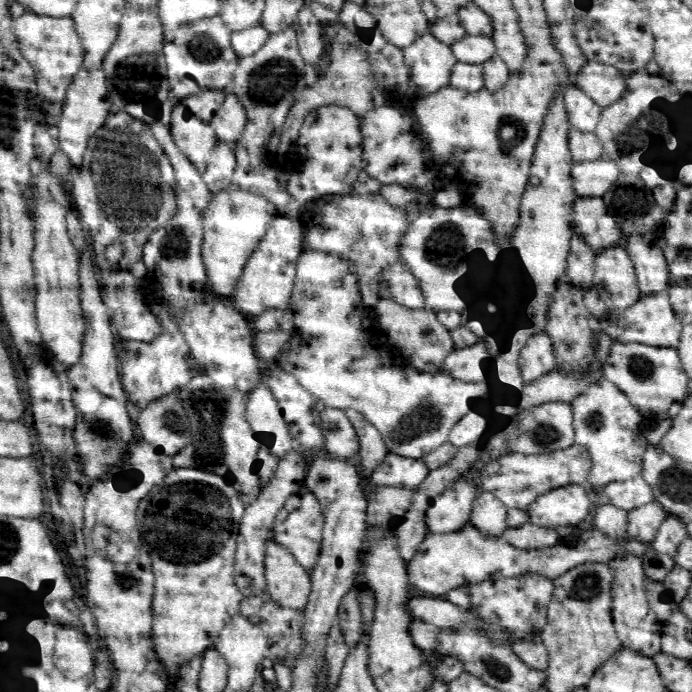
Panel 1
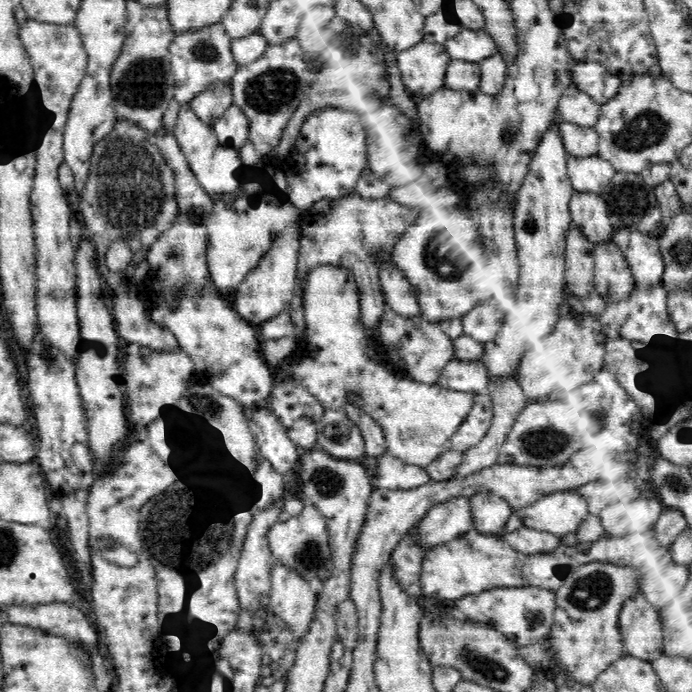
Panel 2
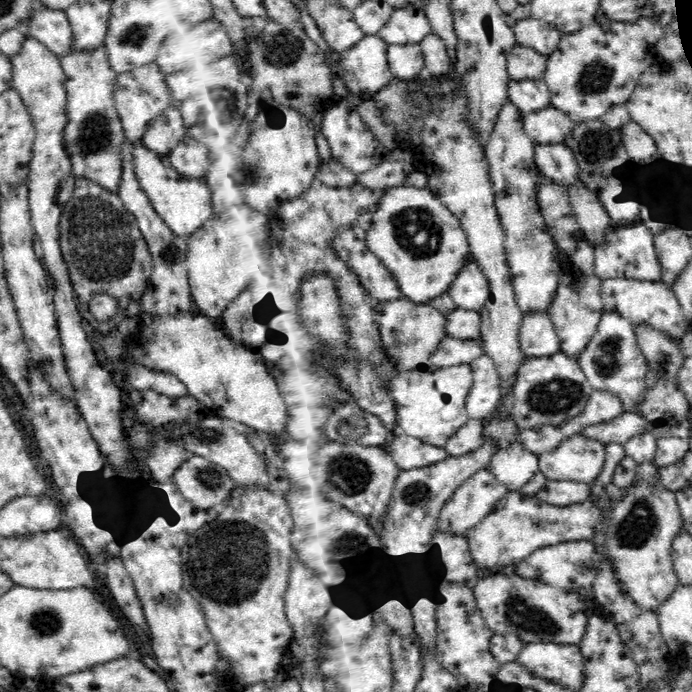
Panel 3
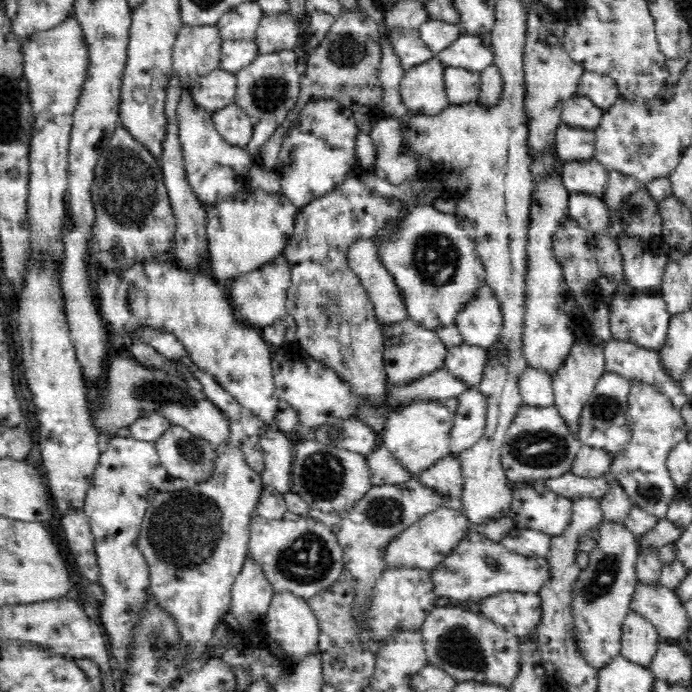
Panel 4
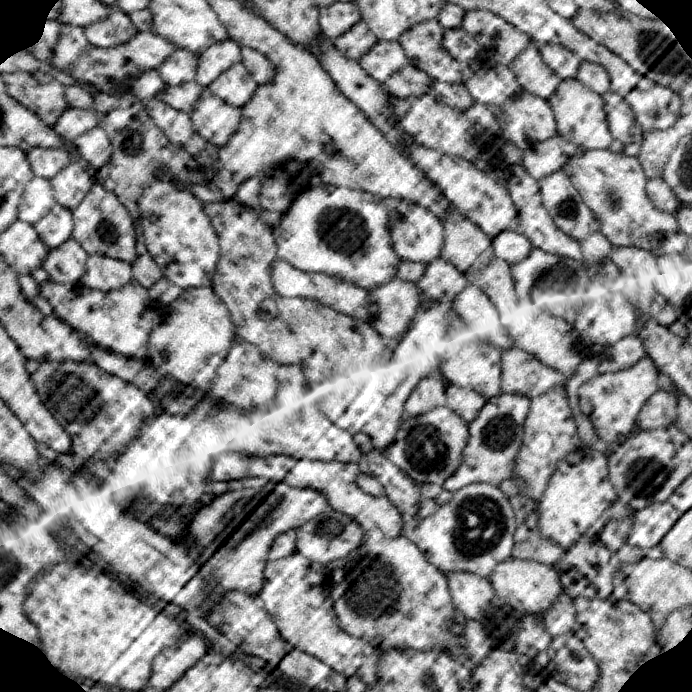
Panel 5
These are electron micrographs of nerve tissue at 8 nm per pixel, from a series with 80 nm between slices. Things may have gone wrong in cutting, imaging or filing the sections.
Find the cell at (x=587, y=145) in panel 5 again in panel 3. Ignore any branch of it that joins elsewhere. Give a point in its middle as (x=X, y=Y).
(x=675, y=251)

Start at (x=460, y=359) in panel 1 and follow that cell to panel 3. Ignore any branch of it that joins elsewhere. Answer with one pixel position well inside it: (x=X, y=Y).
(x=452, y=352)

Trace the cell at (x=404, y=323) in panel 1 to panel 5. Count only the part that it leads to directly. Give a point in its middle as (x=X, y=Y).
(x=394, y=306)

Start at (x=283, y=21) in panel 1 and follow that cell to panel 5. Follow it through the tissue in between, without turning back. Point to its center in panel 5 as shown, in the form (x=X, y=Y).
(x=70, y=187)

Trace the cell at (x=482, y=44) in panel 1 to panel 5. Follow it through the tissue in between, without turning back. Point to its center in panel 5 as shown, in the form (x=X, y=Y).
(x=217, y=59)

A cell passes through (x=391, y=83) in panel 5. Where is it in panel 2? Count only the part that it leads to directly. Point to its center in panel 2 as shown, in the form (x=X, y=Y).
(x=589, y=213)

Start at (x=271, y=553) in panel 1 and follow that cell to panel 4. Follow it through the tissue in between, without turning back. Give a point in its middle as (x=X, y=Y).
(x=290, y=624)

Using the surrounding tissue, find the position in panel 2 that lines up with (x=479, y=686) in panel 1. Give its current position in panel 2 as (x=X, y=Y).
(x=481, y=690)

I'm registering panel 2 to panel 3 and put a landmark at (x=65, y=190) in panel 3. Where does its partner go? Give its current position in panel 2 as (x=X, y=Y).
(x=106, y=134)

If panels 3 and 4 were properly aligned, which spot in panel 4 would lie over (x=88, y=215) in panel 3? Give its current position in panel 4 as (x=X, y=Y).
(x=121, y=159)

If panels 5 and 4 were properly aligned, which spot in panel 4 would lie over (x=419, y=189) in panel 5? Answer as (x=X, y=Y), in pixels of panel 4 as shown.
(x=515, y=291)

